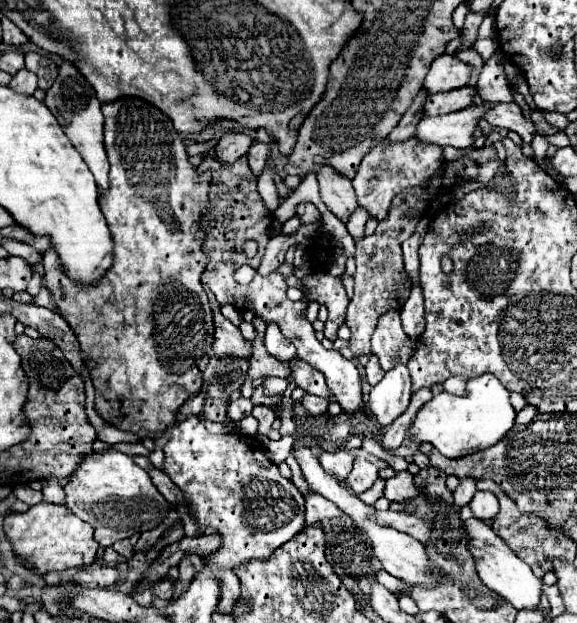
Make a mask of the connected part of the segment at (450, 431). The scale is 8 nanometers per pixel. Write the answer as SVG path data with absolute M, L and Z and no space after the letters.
M483 373L473 377L465 385L465 395L439 393L417 413L409 433L417 443L429 441L441 455L445 457L461 457L473 451L481 451L499 443L507 431L515 425L515 409L509 399L509 391L499 383L499 379L491 373Z

